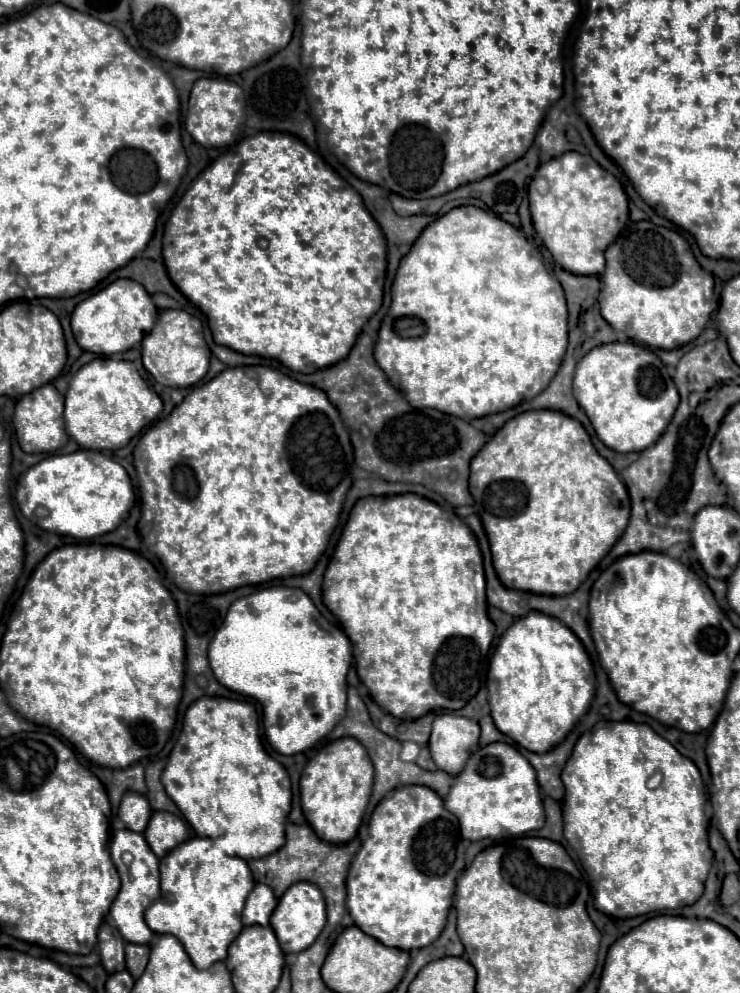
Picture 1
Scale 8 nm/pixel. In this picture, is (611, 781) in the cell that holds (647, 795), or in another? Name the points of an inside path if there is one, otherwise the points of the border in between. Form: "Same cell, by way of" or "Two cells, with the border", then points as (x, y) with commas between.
Same cell, by way of (625, 774)

